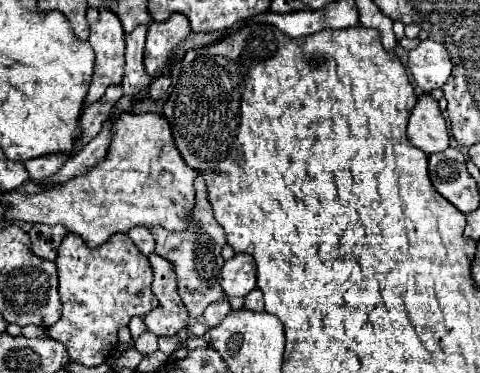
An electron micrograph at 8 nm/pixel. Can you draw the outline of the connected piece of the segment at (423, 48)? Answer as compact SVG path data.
M427 38L409 52L409 70L413 72L417 86L423 92L431 92L433 88L441 88L447 82L453 62L443 44Z

